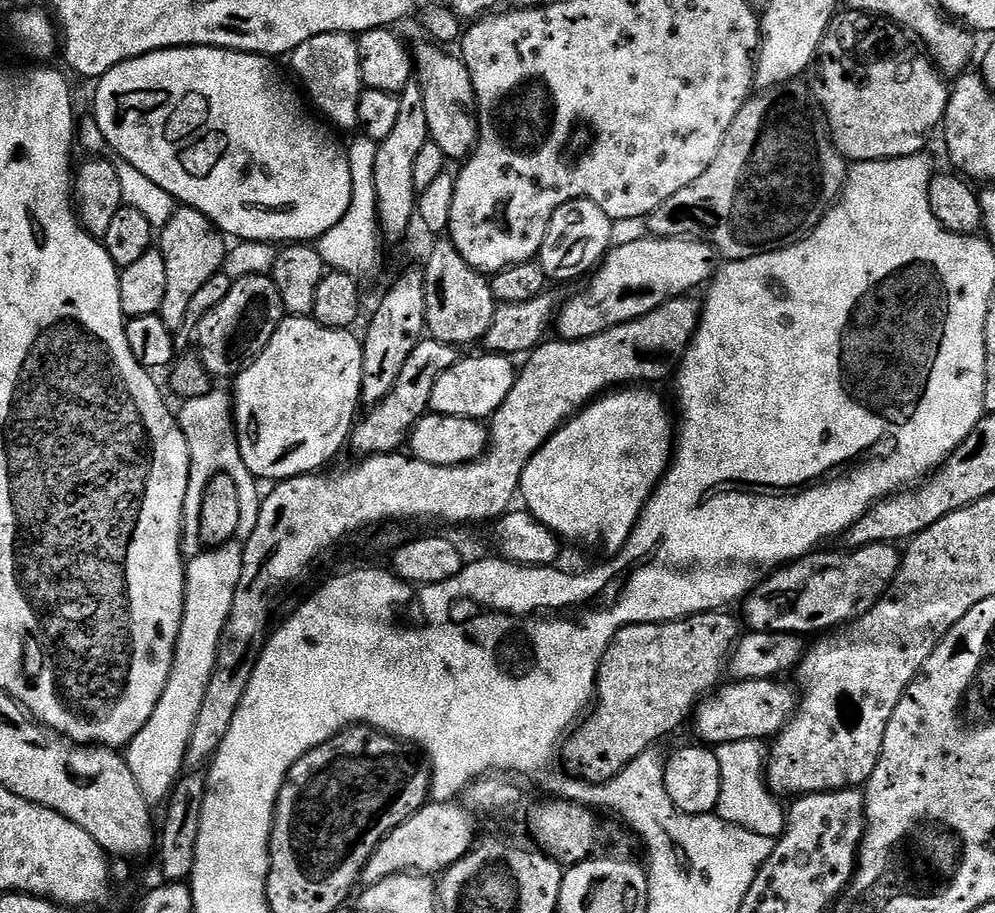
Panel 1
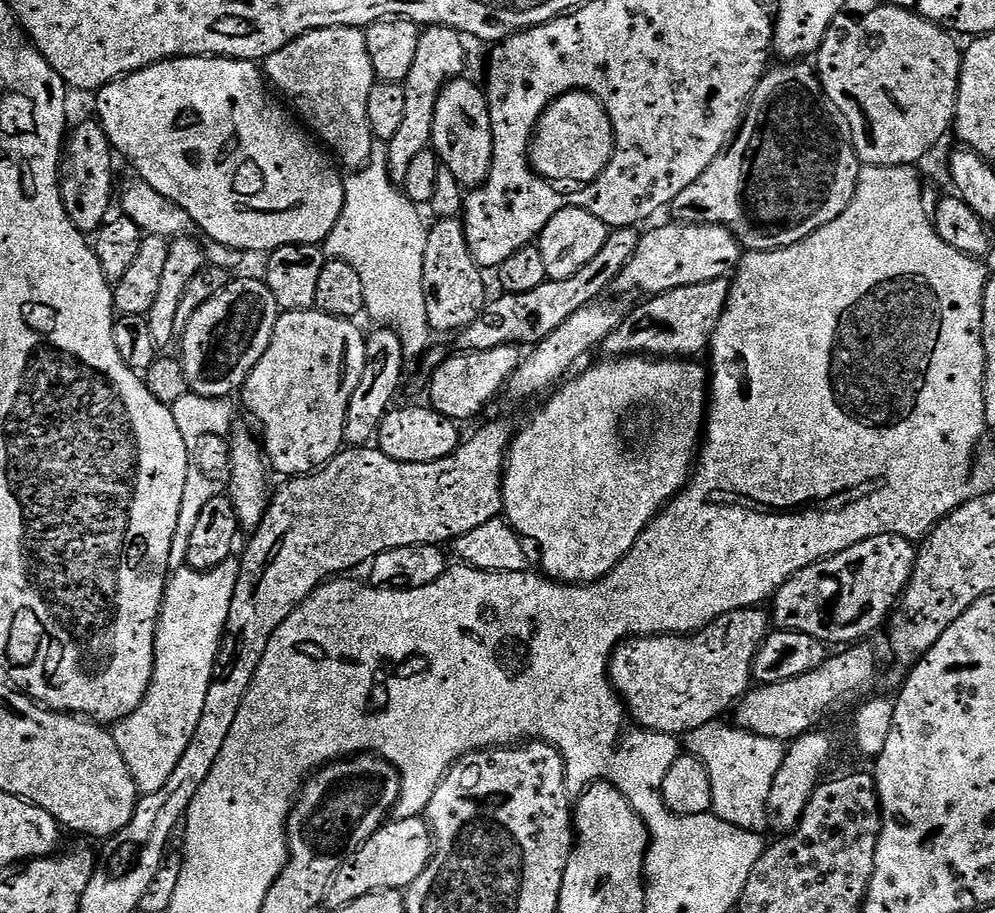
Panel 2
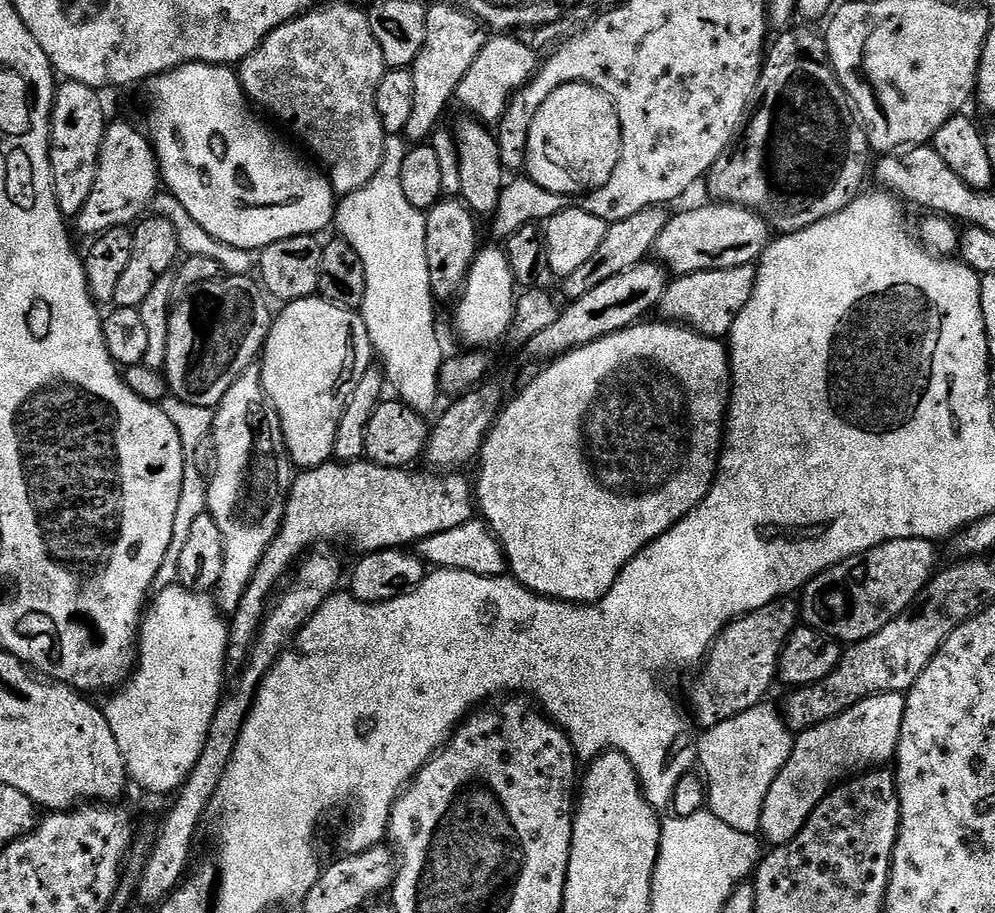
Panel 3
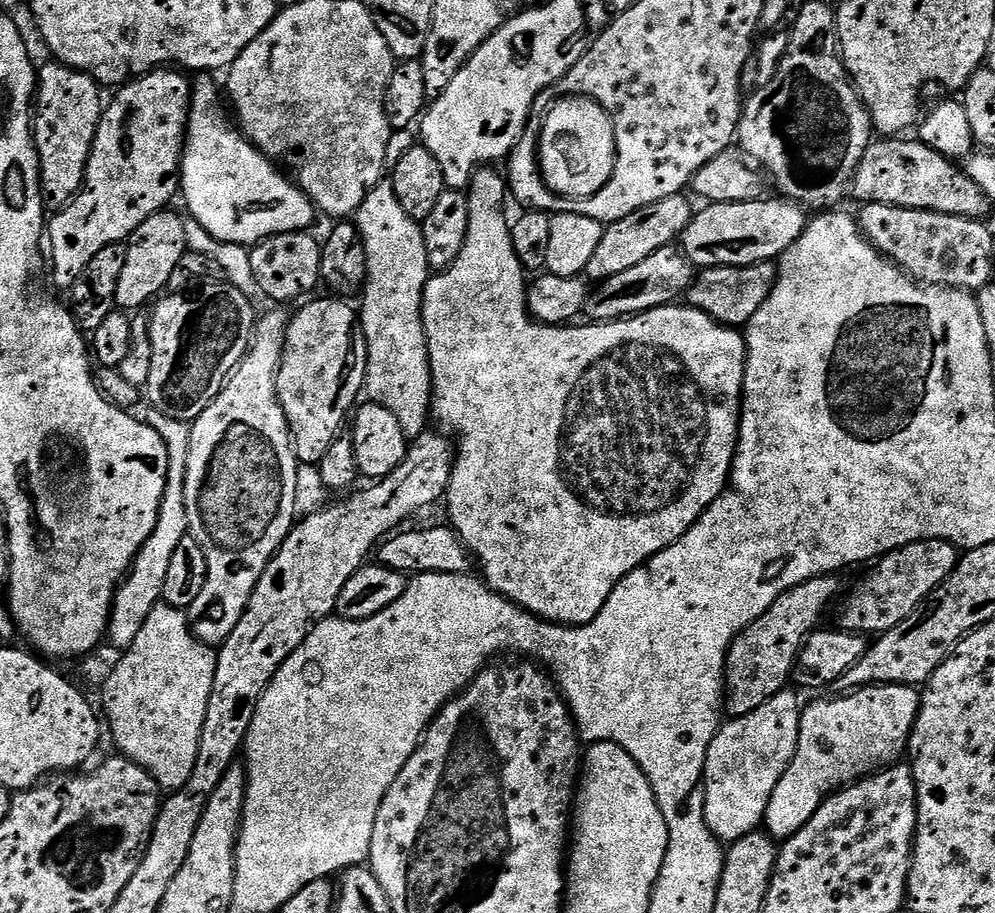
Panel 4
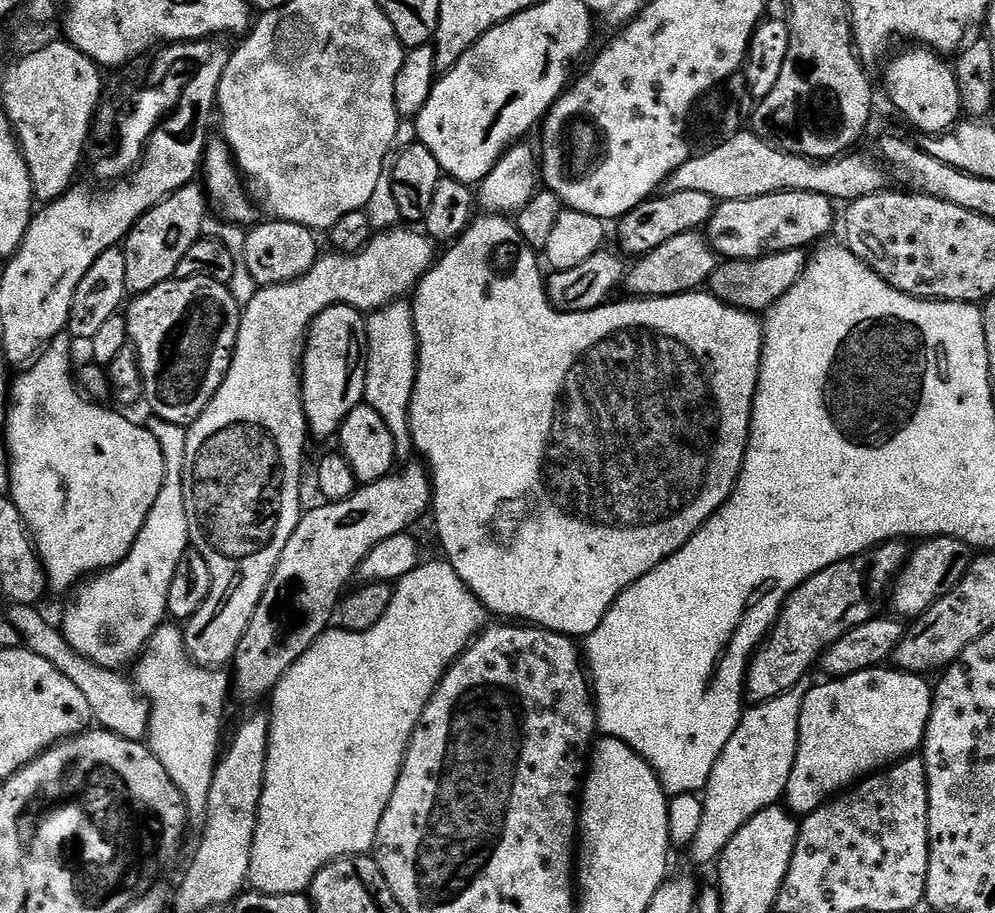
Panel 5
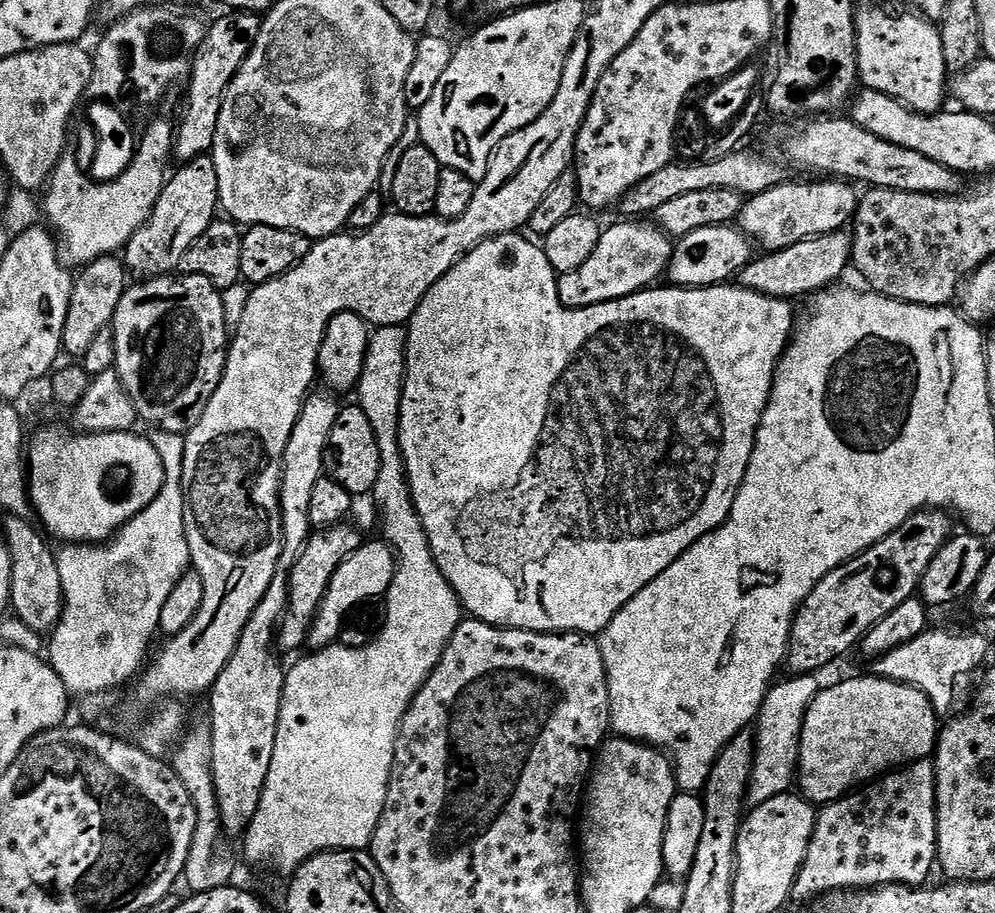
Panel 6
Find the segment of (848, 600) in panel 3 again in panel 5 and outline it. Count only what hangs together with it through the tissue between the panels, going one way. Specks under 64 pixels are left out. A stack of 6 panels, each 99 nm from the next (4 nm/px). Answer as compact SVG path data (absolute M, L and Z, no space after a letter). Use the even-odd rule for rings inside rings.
M934 536L917 544L920 545L911 549L904 569L900 571L890 589L890 608L891 604L893 608L891 611L900 618L915 618L930 610L930 606L934 606L938 598L950 594L950 590L954 590L954 586L962 582L974 559L973 549L958 538Z

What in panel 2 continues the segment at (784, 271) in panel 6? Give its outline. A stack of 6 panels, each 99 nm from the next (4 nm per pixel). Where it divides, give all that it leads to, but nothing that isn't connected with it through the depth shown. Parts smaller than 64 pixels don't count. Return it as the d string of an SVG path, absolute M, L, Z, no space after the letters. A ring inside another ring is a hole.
M727 279L702 282L698 286L678 286L678 290L663 292L657 296L645 299L644 304L633 307L625 316L623 322L609 334L602 345L603 351L609 357L635 356L643 354L653 358L696 358L699 352L709 347L712 343L714 330L718 330L718 322L726 310L728 295L732 289Z

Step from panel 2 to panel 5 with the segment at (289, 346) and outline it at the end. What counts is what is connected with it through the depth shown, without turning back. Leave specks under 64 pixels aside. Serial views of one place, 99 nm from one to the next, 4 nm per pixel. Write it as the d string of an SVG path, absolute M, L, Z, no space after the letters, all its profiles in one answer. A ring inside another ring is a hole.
M345 304L322 310L308 327L300 365L300 393L304 399L304 416L313 437L335 437L350 410L364 398L368 350L368 325L365 313Z

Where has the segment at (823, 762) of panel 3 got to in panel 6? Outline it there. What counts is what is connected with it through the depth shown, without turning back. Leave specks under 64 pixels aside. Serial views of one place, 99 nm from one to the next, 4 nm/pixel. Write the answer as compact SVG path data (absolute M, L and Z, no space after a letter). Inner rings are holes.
M875 674L849 675L838 686L823 688L806 710L800 739L799 795L817 806L833 804L857 786L916 760L929 759L940 730L934 706L922 690Z

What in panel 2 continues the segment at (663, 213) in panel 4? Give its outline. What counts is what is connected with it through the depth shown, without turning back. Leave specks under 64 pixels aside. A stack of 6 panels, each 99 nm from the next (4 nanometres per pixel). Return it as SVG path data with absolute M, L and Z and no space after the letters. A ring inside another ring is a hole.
M617 228L609 231L606 246L602 246L602 250L598 250L598 254L594 254L594 258L590 258L590 262L586 262L586 266L578 270L578 274L561 280L546 279L542 286L526 290L526 294L500 294L497 300L496 297L489 299L484 315L459 333L459 351L494 350L507 344L535 346L542 342L542 338L554 334L554 330L558 330L558 326L562 326L562 322L566 322L570 314L578 314L578 310L582 310L594 300L601 299L607 293L604 291L615 285L618 274L622 274L626 262L634 258L634 250L638 250L640 237L641 233L636 228Z

